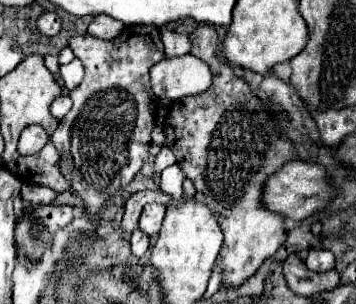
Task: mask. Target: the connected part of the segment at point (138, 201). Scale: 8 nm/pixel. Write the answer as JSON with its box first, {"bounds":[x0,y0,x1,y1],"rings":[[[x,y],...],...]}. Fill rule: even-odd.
{"bounds":[121,190,169,236],"rings":[[[157,190],[157,192],[137,192],[133,194],[127,204],[125,204],[125,216],[123,216],[123,222],[121,222],[121,228],[125,232],[125,236],[129,236],[135,228],[137,228],[137,222],[139,222],[139,216],[141,216],[141,210],[143,206],[151,204],[151,202],[169,202],[169,194]]]}

